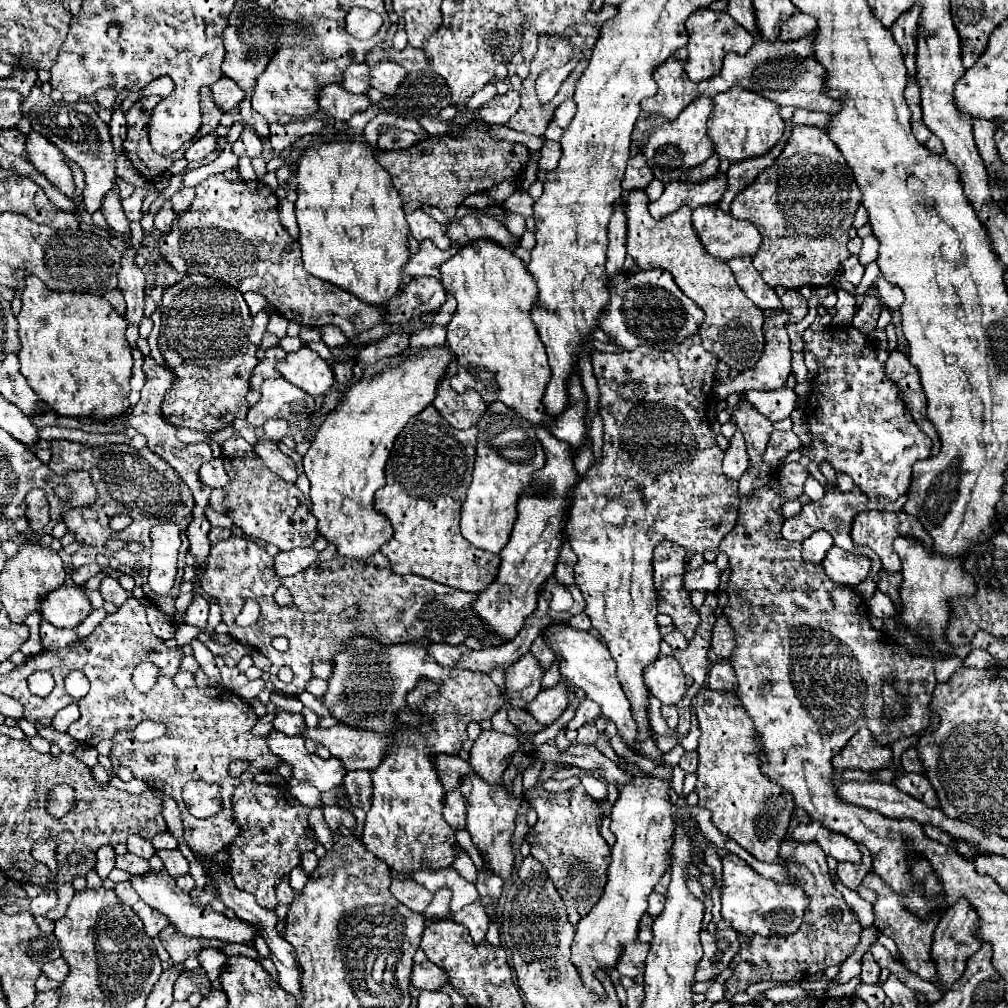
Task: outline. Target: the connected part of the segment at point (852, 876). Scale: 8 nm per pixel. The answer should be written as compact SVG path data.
M859 844L858 848L863 853L859 864L839 862L839 866L837 866L837 880L843 886L851 888L851 890L857 890L859 888L859 884L863 882L863 876L872 868L872 860L869 858L869 854L867 854L870 853L869 850L866 847L859 847Z

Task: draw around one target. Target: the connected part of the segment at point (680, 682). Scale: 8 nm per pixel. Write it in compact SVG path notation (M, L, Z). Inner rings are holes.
M659 656L659 660L645 668L645 684L649 692L663 704L675 706L685 696L689 678L685 678L685 672L681 672L677 658Z

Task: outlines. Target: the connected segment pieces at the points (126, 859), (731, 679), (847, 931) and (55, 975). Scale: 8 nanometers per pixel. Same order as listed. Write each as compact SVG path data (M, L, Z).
M125 854L125 856L117 856L117 862L115 862L117 868L129 872L131 876L145 876L145 872L149 872L149 862L147 860L141 860L133 854Z
M717 660L711 664L709 676L707 676L707 686L711 690L735 692L735 672L727 660Z
M785 840L779 848L779 860L787 868L791 884L799 884L803 892L811 898L811 904L805 912L799 932L787 938L763 938L763 936L741 936L741 948L731 960L731 978L725 982L725 990L731 994L745 992L749 984L763 980L785 980L799 982L806 975L825 970L827 966L841 966L857 948L861 926L857 914L847 906L843 896L835 890L831 876L827 872L825 854L817 844L799 844L795 840Z
M57 958L57 960L51 960L51 962L45 962L43 968L41 968L41 974L45 974L47 978L51 980L57 980L57 982L63 982L65 976L69 974L69 966L65 964L63 958Z

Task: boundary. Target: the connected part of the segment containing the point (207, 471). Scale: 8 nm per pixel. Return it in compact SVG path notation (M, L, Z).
M213 458L211 462L207 462L199 468L199 480L209 488L221 488L229 482L227 472L223 468L223 462L219 458Z

